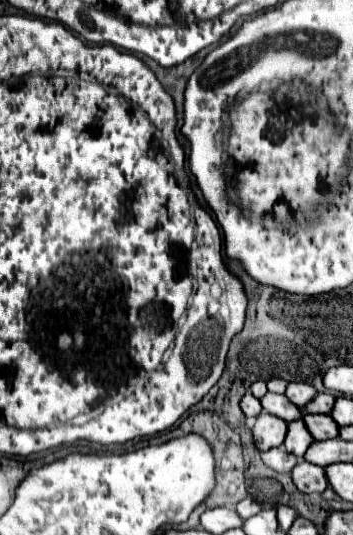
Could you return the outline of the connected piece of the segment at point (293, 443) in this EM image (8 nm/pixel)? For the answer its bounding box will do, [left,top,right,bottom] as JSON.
[285,419,315,459]

